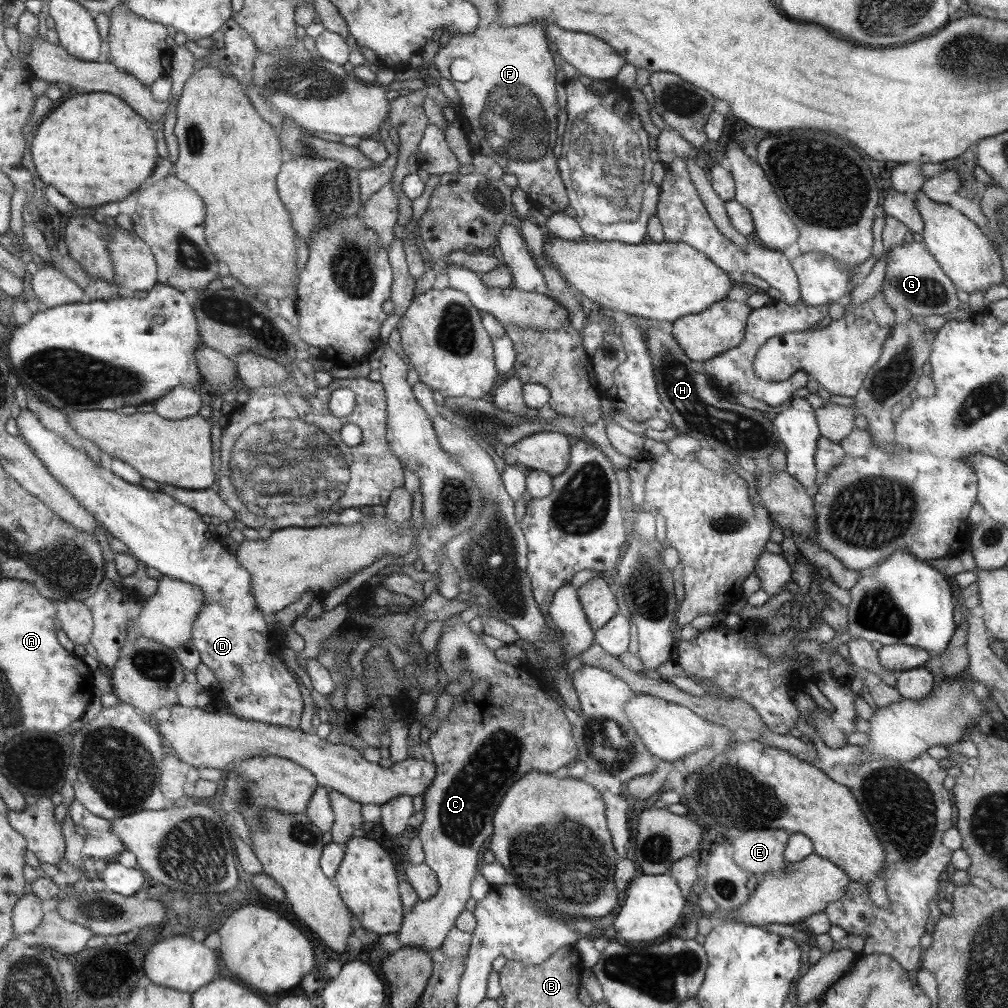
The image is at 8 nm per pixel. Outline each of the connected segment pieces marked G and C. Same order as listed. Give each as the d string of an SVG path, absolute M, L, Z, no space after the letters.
M913 241L894 246L887 255L887 267L880 285L886 303L894 310L903 306L911 316L922 318L932 314L947 315L959 306L955 284L942 271L938 261L931 256L930 251L922 244Z
M458 614L443 620L438 646L439 665L448 681L457 682L462 678L462 672L468 672L472 685L463 694L451 697L452 703L447 717L430 733L427 742L436 773L422 794L423 820L418 826L416 836L424 852L424 863L437 876L438 891L430 899L418 900L407 916L403 917L403 924L399 932L396 932L403 947L417 947L427 952L442 946L443 939L464 909L465 902L470 897L470 882L477 870L479 848L485 846L483 842L493 834L493 812L510 786L529 771L537 769L553 773L557 768L569 766L578 756L574 734L571 734L571 726L565 720L559 704L549 696L549 692L543 688L543 684L539 684L539 680L531 674L529 668L499 662L478 635L469 631L467 623L459 621Z

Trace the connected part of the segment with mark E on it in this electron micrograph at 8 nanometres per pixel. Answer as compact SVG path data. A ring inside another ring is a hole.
M777 829L745 830L729 846L733 862L757 879L764 874L782 872L787 863L784 850L788 835L786 831Z

